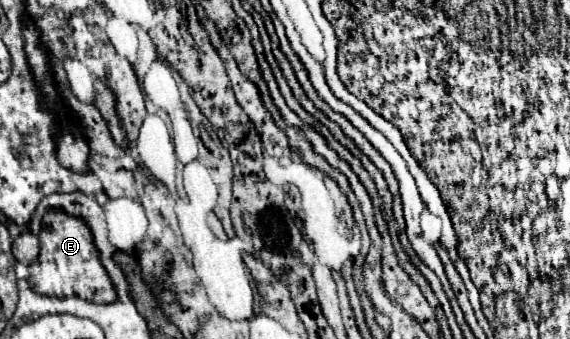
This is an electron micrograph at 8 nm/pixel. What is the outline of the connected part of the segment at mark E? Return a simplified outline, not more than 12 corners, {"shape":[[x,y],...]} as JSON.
{"shape":[[48,211],[38,263],[40,295],[116,301],[82,219]]}

